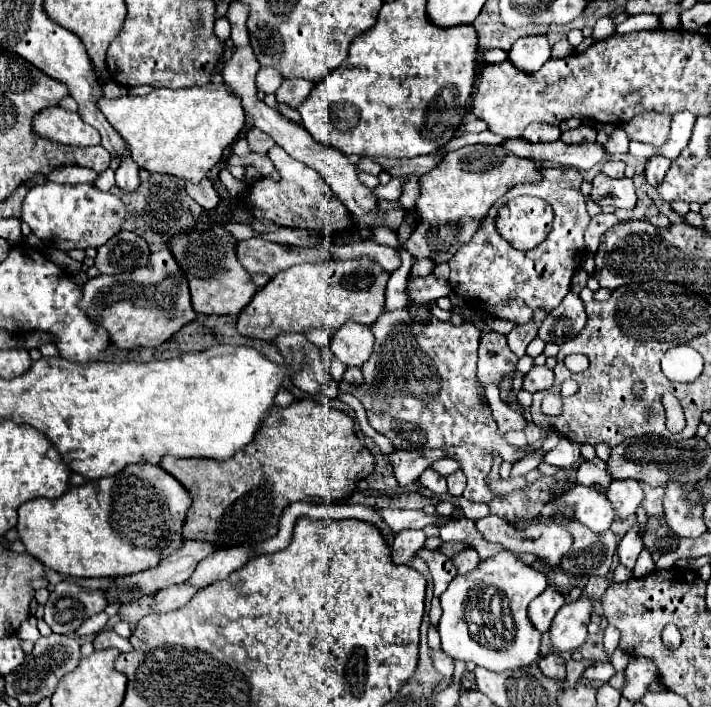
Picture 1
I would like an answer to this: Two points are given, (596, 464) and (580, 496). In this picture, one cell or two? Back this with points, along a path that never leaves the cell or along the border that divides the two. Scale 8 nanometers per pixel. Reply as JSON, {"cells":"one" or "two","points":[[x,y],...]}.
{"cells":"two","points":[[577,484],[584,487],[593,487],[605,491]]}

